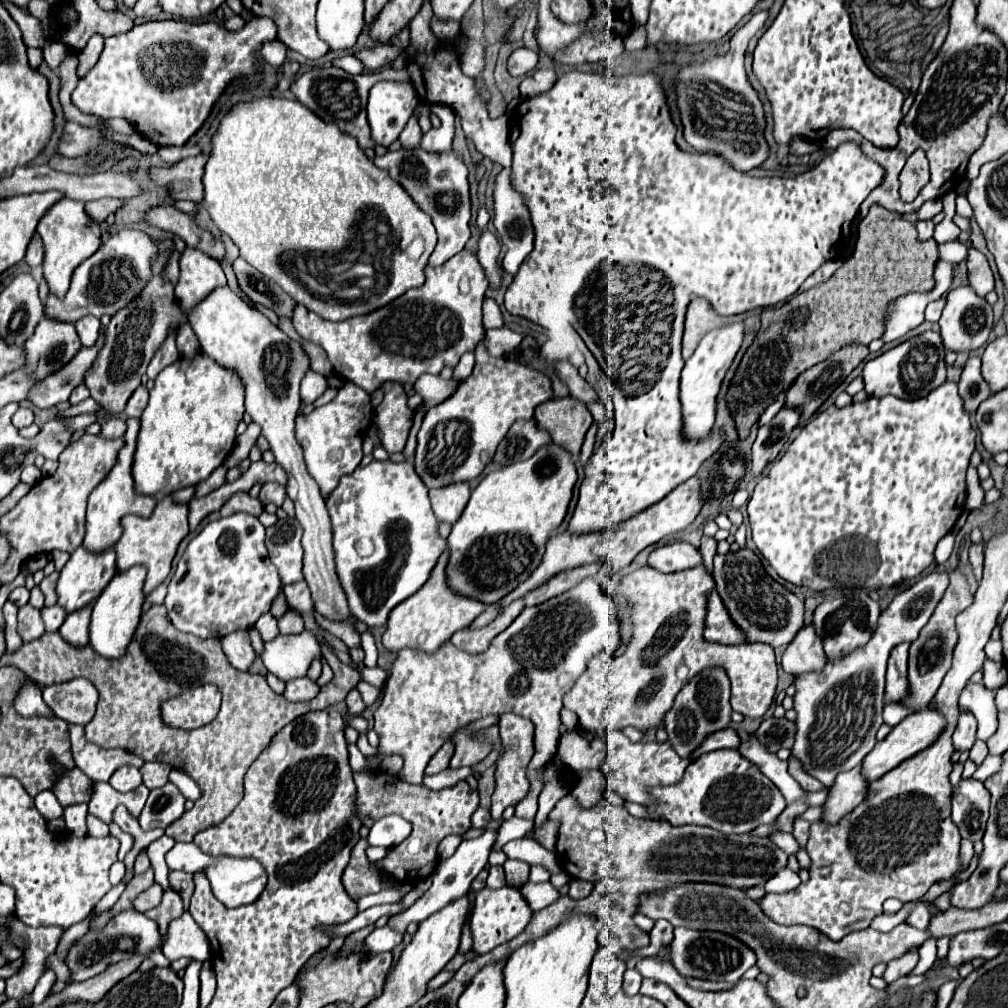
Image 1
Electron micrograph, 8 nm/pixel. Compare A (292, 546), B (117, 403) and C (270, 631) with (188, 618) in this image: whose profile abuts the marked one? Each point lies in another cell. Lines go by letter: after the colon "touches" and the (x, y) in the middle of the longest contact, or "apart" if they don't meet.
A: touches (270, 559)
B: apart
C: touches (260, 616)

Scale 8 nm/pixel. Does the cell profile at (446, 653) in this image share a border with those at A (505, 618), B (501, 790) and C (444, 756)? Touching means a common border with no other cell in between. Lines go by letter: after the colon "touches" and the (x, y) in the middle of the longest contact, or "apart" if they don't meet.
A: touches (491, 640)
B: touches (534, 749)
C: touches (435, 754)

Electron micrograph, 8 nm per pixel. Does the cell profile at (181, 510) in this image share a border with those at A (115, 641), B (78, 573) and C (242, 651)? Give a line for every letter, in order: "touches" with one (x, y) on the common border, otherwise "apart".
A: touches (144, 577)
B: touches (115, 559)
C: apart

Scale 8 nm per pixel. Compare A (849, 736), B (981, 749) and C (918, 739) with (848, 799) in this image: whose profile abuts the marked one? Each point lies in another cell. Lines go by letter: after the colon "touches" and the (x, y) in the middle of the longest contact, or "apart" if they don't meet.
A: touches (842, 771)
B: apart
C: touches (863, 776)

